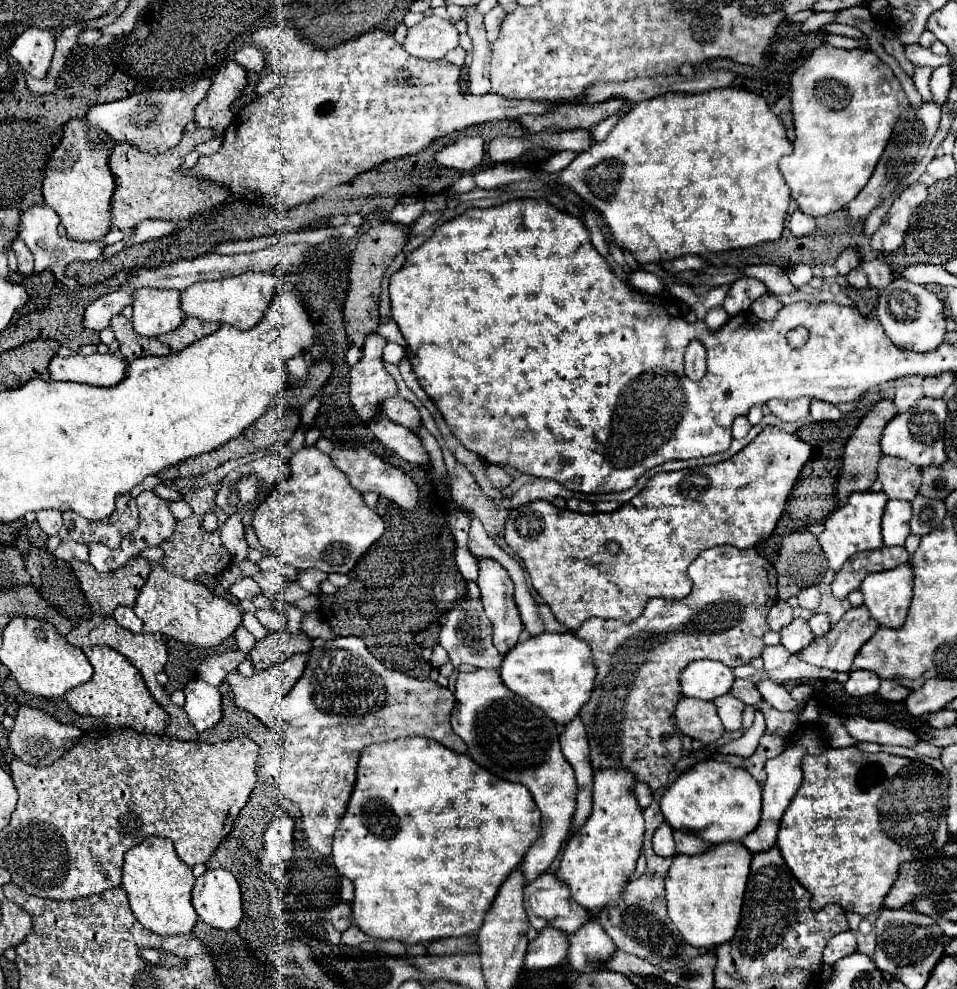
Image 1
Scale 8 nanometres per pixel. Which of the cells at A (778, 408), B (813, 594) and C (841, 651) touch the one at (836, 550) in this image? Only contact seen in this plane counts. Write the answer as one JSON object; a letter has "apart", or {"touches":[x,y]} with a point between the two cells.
{"A":"apart","B":"apart","C":"apart"}

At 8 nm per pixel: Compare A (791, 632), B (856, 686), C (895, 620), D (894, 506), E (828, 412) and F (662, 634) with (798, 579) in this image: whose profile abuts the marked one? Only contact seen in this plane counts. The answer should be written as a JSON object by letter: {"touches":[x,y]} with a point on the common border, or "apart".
{"A":"apart","B":"apart","C":"apart","D":"apart","E":"apart","F":{"touches":[776,588]}}

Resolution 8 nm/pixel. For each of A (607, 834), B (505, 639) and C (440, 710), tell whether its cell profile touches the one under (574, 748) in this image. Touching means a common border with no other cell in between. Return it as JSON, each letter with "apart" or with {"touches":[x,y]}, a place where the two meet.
{"A":{"touches":[591,805]},"B":"apart","C":"apart"}

